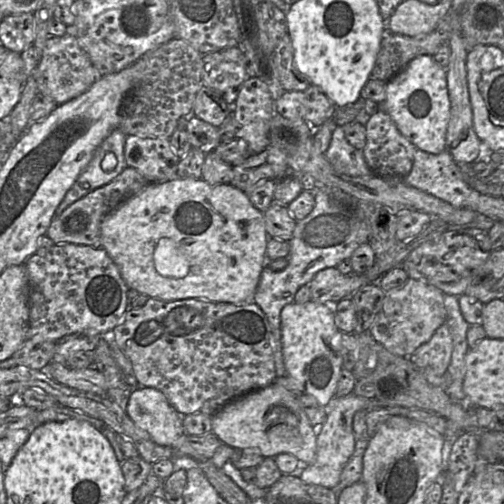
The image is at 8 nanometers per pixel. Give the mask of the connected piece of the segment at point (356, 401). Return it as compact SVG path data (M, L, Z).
M354 393L344 397L334 397L326 408L326 419L316 436L317 451L315 460L300 472L299 478L309 485L319 485L329 489L335 488L343 468L354 452L356 435L353 432L352 422L357 411L384 407L376 399L368 399Z

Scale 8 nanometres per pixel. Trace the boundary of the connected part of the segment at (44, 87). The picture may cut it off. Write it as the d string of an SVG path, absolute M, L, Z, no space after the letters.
M71 32L47 39L41 59L33 70L32 76L36 80L38 91L50 96L57 105L84 93L100 77L89 56Z

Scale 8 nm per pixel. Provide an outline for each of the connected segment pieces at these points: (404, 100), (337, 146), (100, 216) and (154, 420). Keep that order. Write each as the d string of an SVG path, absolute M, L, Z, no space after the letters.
M431 55L412 59L397 75L386 82L386 112L399 132L417 149L439 154L446 149L446 133L450 118L450 101L446 69Z
M337 126L333 131L324 156L340 175L357 177L374 174L365 162L362 150L355 148L346 140L341 126Z
M127 166L108 184L99 187L69 205L59 216L54 217L45 233L54 244L72 243L101 247L101 224L104 218L122 202L142 190L148 182L134 168Z
M132 389L126 413L157 444L177 448L177 441L185 434L182 416L158 389Z

